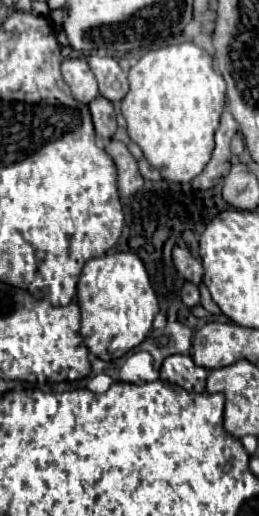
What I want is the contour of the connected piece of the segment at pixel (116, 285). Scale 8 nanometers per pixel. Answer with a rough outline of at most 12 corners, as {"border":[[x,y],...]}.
{"border":[[134,253],[90,259],[80,335],[112,361],[138,347],[158,299]]}

